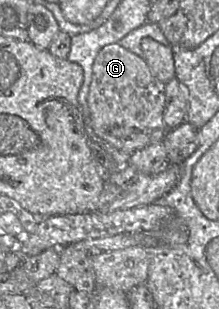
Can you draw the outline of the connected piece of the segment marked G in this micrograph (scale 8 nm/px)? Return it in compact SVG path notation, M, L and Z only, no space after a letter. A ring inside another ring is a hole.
M119 43L104 46L96 56L88 105L96 136L127 155L163 141L168 131L163 121L165 84L152 74L143 58ZM115 126L131 127L134 132L128 137L118 138L111 133Z

